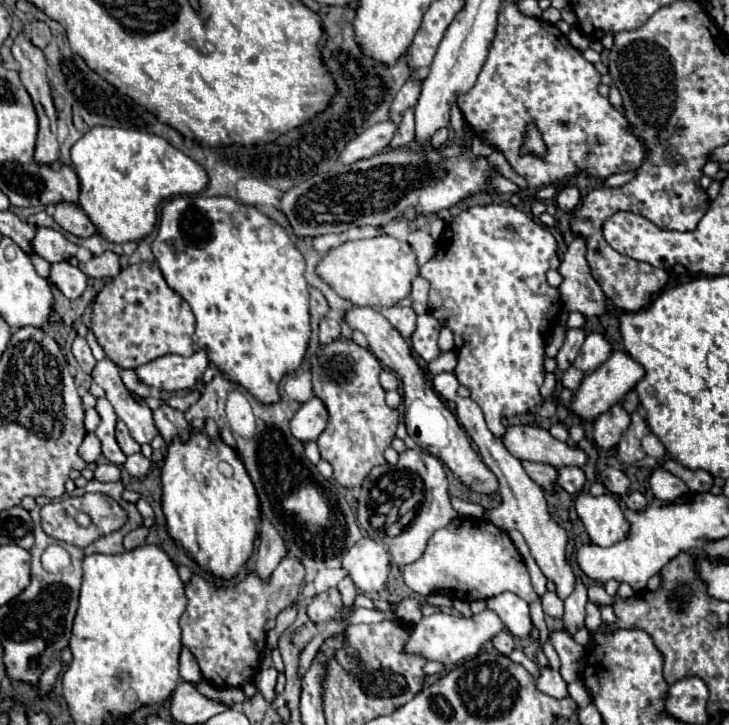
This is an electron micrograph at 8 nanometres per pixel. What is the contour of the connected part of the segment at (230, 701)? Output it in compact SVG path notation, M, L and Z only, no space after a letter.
M201 681L195 685L197 691L201 695L205 695L207 699L213 699L213 701L219 701L227 707L233 707L233 705L243 705L245 703L245 695L241 689L215 689L213 685L209 685L207 681Z

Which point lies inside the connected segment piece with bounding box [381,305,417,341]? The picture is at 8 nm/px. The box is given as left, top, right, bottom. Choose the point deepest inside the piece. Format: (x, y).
(402, 318)

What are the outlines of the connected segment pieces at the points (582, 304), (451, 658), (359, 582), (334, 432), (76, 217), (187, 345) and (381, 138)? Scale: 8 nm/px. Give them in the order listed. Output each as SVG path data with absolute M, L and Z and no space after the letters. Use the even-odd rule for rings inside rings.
M575 237L569 243L567 251L561 255L561 265L559 265L557 271L563 275L563 283L559 285L559 293L561 293L563 307L567 311L578 311L583 313L585 317L600 316L605 312L611 312L601 287L594 280L591 269L587 265L587 259L585 259L585 239L583 237Z
M485 609L479 615L473 615L471 619L455 617L447 613L433 613L429 617L423 617L419 623L411 627L409 639L403 645L405 653L421 655L427 661L437 661L441 665L455 665L465 657L473 657L479 653L485 641L489 641L493 635L497 635L503 629L501 619L491 609Z
M363 537L343 557L343 567L361 591L381 591L391 571L391 553L381 541Z
M339 337L331 341L331 345L321 345L317 359L319 369L325 371L311 369L313 393L325 403L329 413L327 427L317 439L321 459L331 463L337 485L355 489L363 485L373 467L385 463L383 451L395 437L399 411L385 403L385 389L379 385L379 373L383 367L367 347L359 347L353 341Z
M61 201L55 205L55 213L53 219L69 233L77 235L77 237L91 237L97 229L93 227L93 223L89 221L89 217L83 213L81 207L77 207L75 203L67 203Z
M137 263L121 269L97 295L99 309L103 309L103 323L91 323L99 345L107 357L119 367L135 369L167 353L191 355L195 317L183 297L179 297L163 279L155 263Z
M383 121L379 125L373 125L371 129L365 129L359 137L355 137L353 141L347 143L339 161L355 163L359 159L367 159L367 157L381 153L383 149L387 149L387 145L397 129L399 129L399 125L395 121Z

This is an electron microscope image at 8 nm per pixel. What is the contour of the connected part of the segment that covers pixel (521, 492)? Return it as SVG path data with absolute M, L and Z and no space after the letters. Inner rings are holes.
M439 373L439 375L433 377L433 389L445 401L455 401L457 403L459 423L469 433L471 441L479 447L479 453L481 453L485 465L497 475L497 479L501 483L501 497L503 497L503 501L501 501L499 507L487 509L483 515L483 519L491 521L493 525L497 525L503 531L517 529L525 537L525 541L527 541L527 545L531 549L531 555L537 561L537 565L541 567L541 571L545 573L545 577L551 579L551 581L555 581L557 595L561 599L565 599L573 591L573 587L575 587L575 573L573 573L571 565L565 561L565 543L567 543L565 529L551 519L541 487L535 485L527 477L527 473L521 467L521 461L517 457L511 457L511 453L507 453L507 449L503 449L503 445L499 445L499 437L491 435L491 431L485 425L483 411L479 409L479 405L473 403L473 399L461 399L461 397L457 397L457 387L459 387L459 381L457 381L455 373Z

